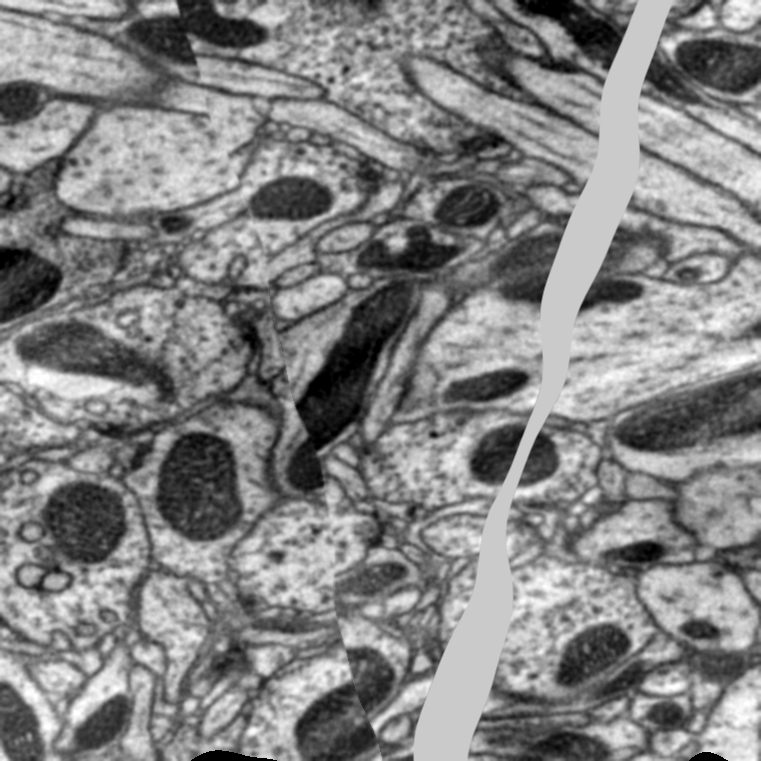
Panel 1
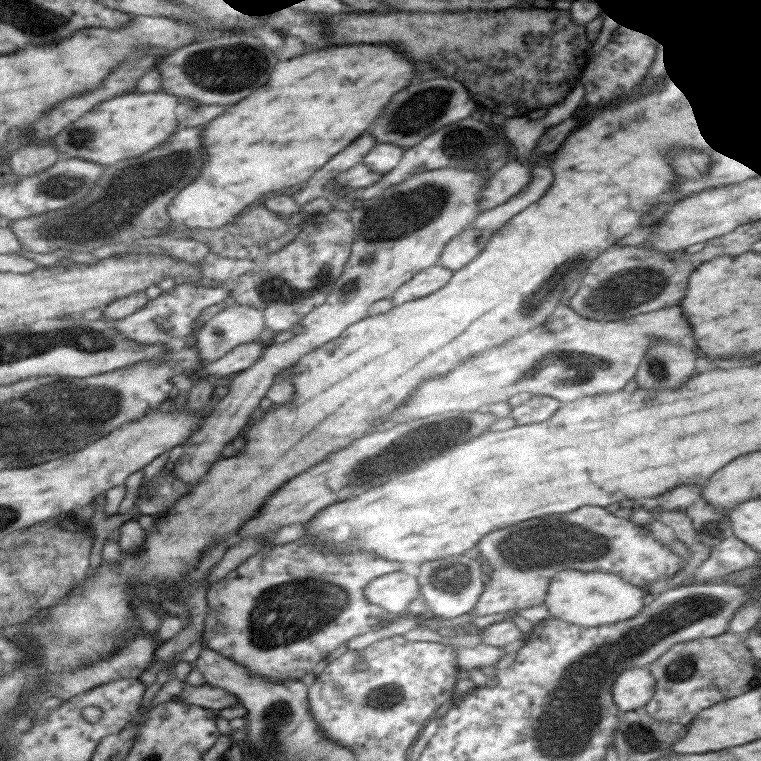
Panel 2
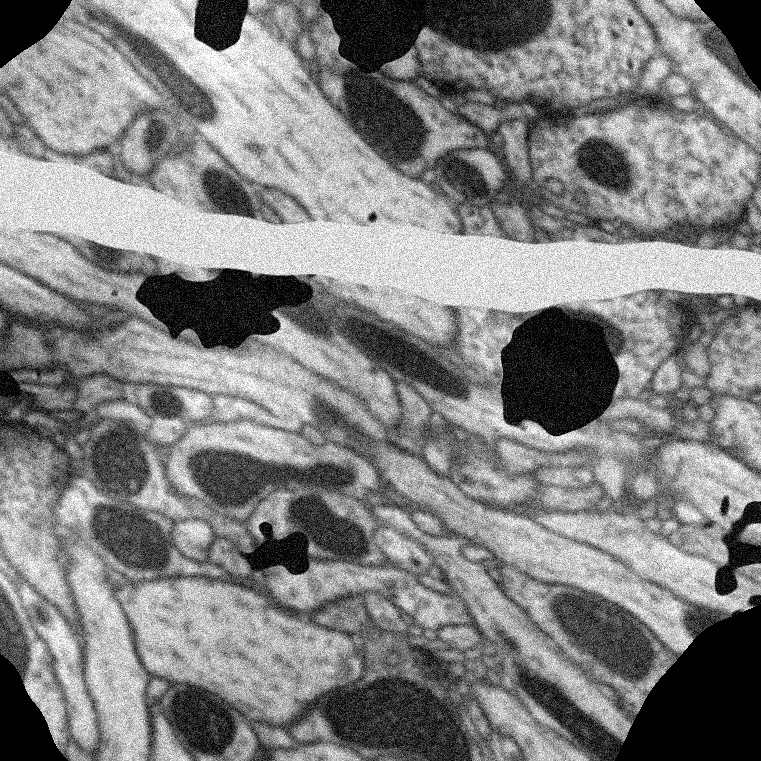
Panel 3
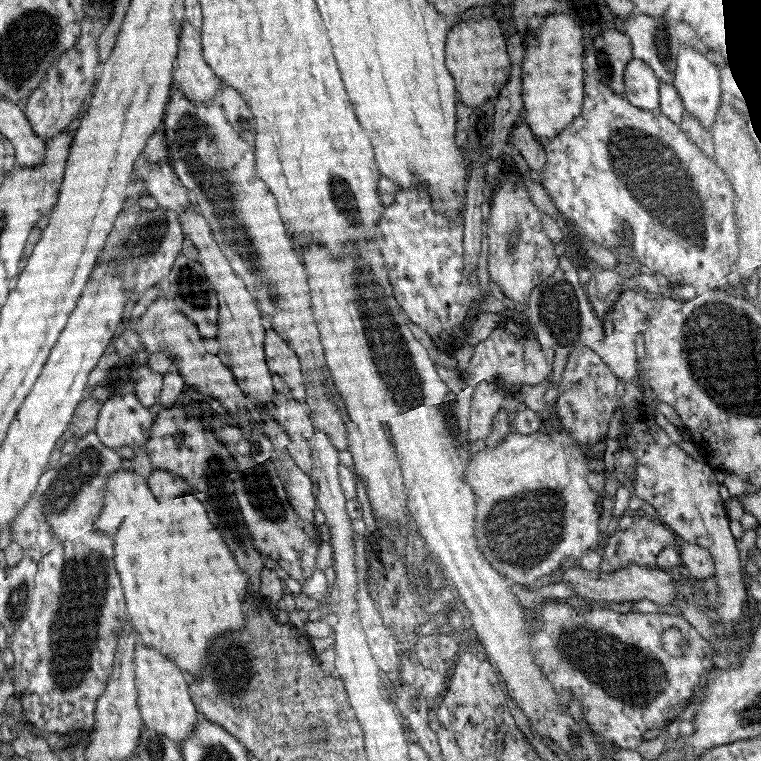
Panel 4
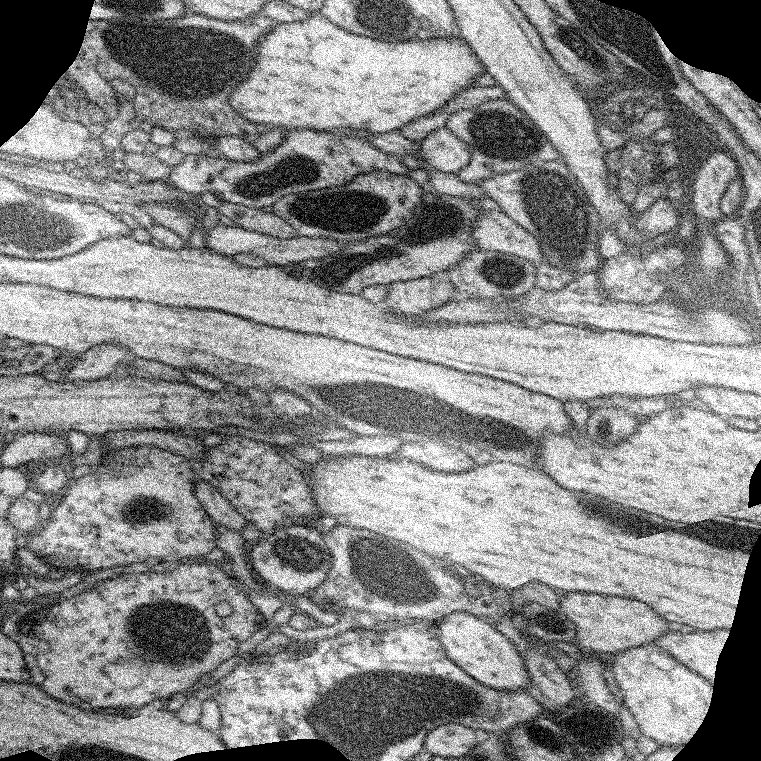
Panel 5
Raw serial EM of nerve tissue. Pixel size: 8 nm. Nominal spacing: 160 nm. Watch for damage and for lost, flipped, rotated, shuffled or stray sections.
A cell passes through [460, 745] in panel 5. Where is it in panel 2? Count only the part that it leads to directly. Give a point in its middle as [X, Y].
[633, 687]

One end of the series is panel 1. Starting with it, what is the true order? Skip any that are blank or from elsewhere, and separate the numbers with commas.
1, 4, 5, 3, 2

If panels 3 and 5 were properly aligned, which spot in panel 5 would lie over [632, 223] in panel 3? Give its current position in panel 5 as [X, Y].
[134, 581]

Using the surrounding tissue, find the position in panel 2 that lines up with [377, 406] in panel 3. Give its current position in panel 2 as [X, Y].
[348, 410]

